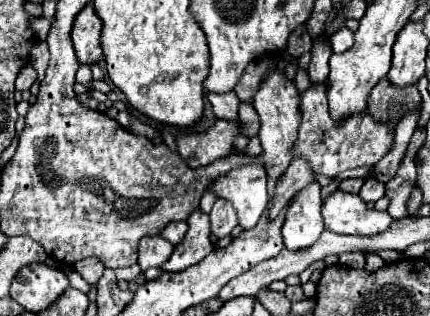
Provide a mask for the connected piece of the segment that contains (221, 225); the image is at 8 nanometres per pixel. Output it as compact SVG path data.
M217 198L209 218L211 218L211 232L217 238L223 238L223 236L231 234L231 230L237 226L237 212L223 198Z

